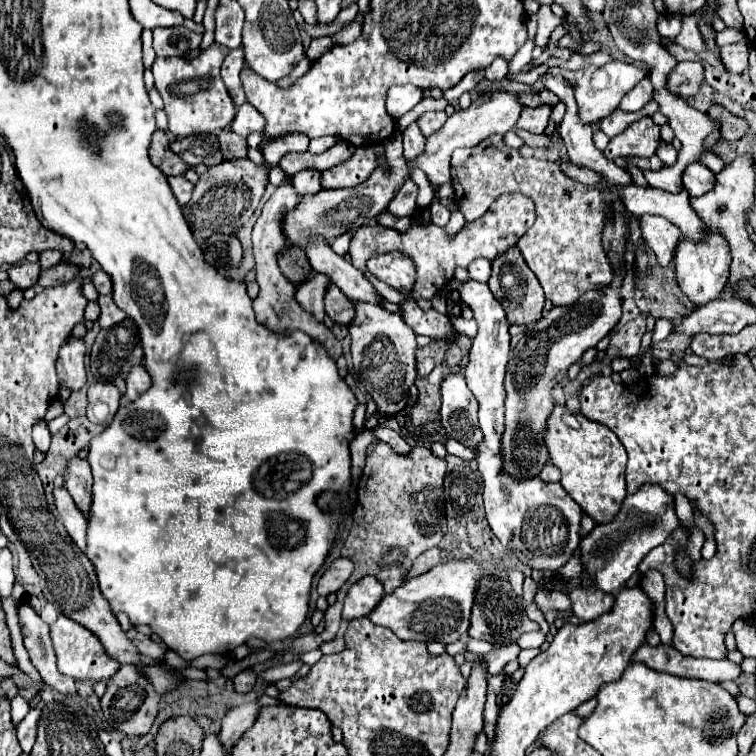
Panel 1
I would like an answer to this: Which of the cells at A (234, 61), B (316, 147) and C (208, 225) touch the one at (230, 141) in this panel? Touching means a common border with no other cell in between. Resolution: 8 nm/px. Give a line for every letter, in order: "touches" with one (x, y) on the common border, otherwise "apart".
A: apart
B: apart
C: touches (236, 158)

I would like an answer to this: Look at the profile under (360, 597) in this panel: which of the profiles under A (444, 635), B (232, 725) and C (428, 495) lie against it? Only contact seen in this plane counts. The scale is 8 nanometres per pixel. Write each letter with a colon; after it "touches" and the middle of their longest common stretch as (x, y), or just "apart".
A: touches (376, 605)
B: apart
C: touches (355, 583)

